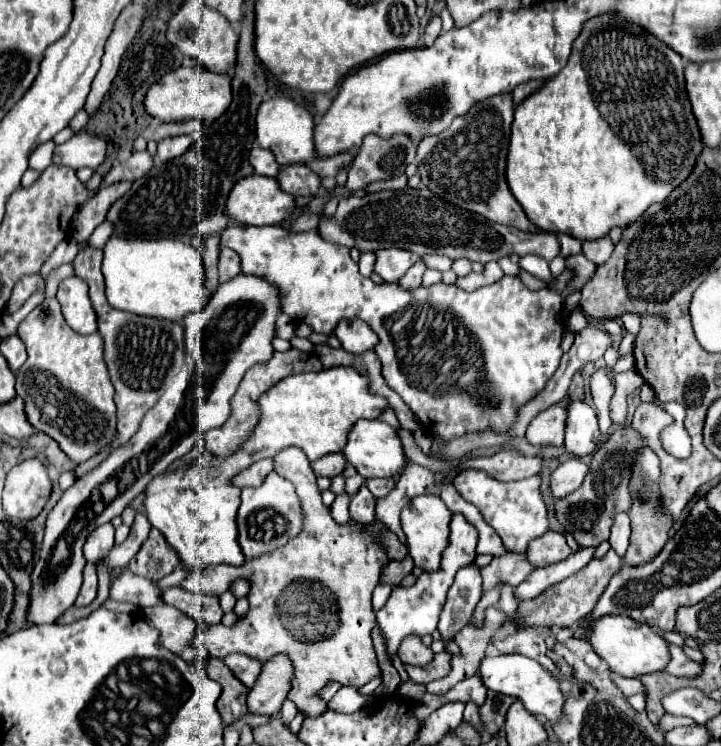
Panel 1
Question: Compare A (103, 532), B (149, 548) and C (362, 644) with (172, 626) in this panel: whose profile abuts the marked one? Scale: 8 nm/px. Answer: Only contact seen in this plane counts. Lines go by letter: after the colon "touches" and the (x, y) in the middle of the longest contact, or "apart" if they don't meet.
A: apart
B: apart
C: touches (199, 634)

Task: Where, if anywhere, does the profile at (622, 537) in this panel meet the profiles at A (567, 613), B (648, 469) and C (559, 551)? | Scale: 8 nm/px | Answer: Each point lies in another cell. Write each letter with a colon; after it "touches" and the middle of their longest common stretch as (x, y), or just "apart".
A: touches (617, 553)
B: touches (630, 533)
C: apart

